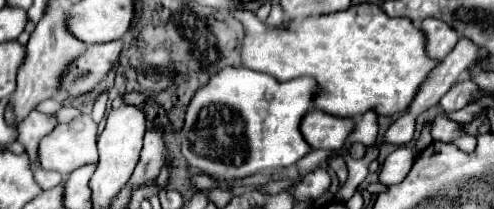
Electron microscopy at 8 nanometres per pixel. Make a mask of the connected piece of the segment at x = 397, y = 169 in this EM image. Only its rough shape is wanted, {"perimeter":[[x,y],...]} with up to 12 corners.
{"perimeter":[[411,145],[395,149],[381,167],[379,183],[397,185],[415,155]]}

